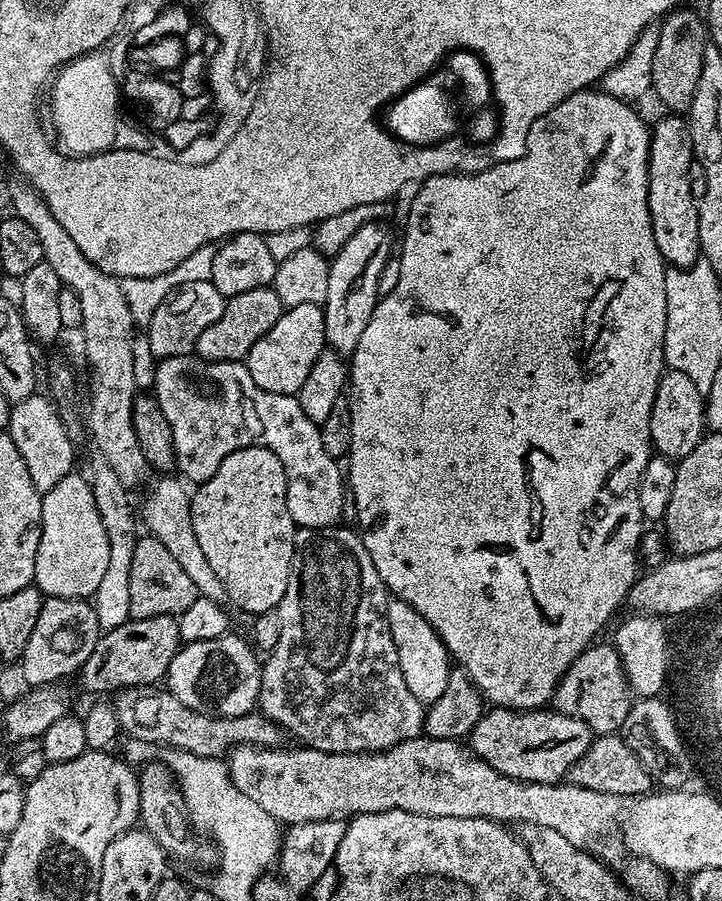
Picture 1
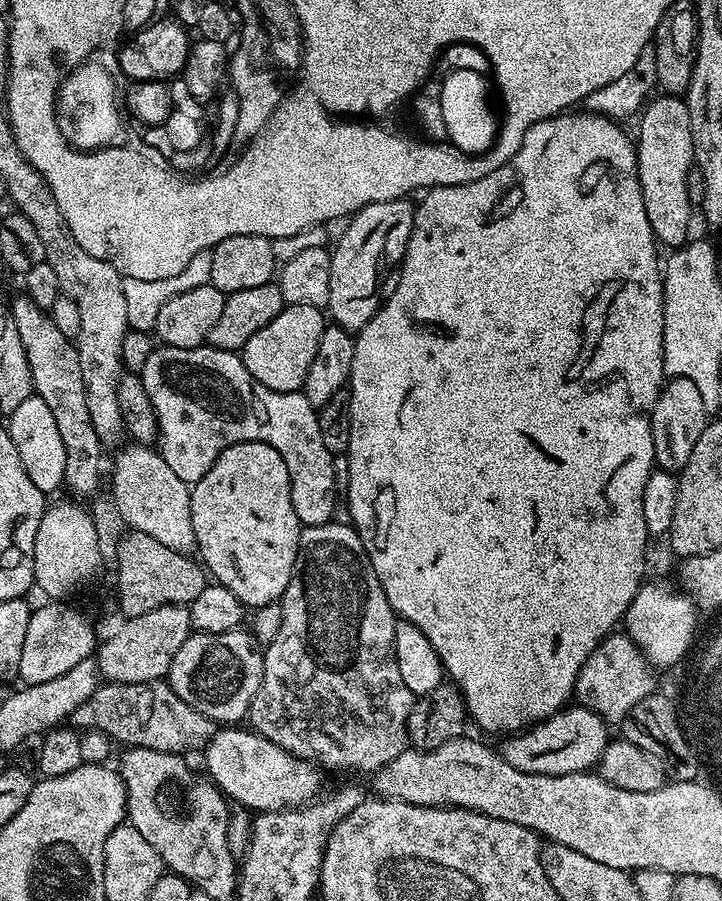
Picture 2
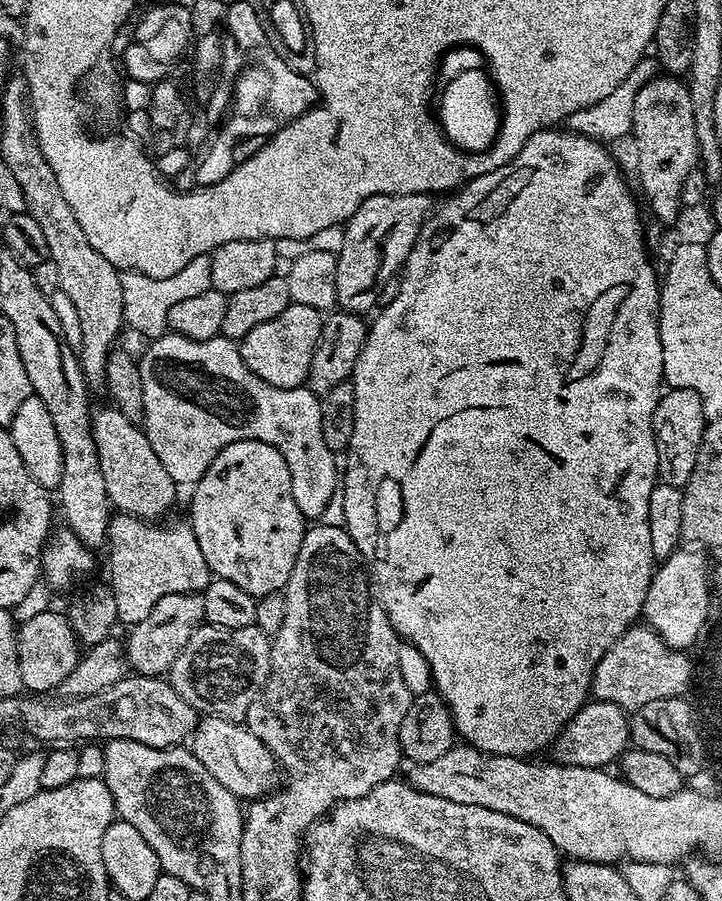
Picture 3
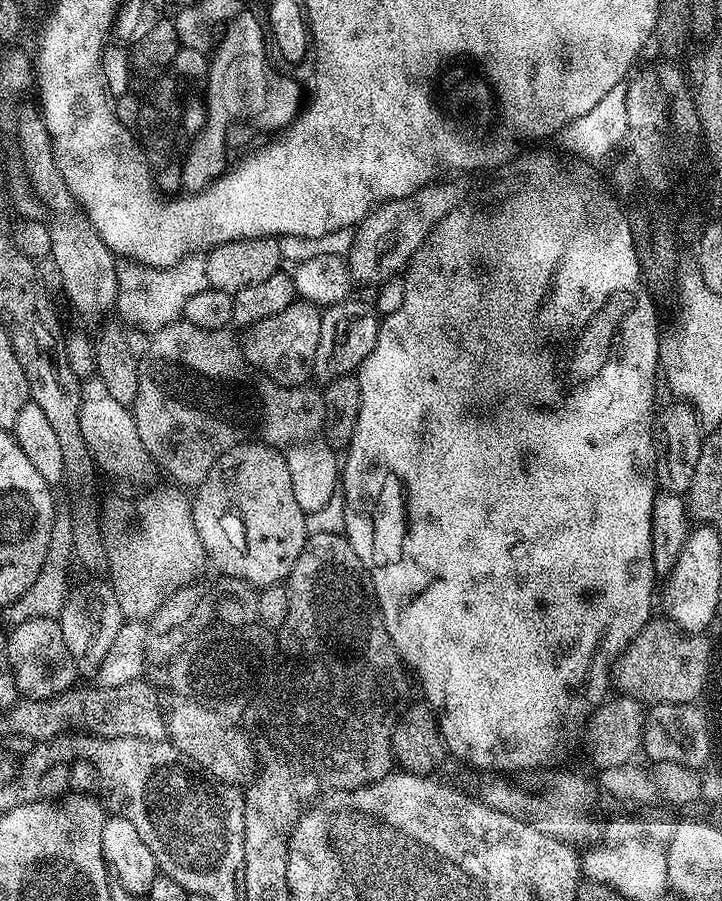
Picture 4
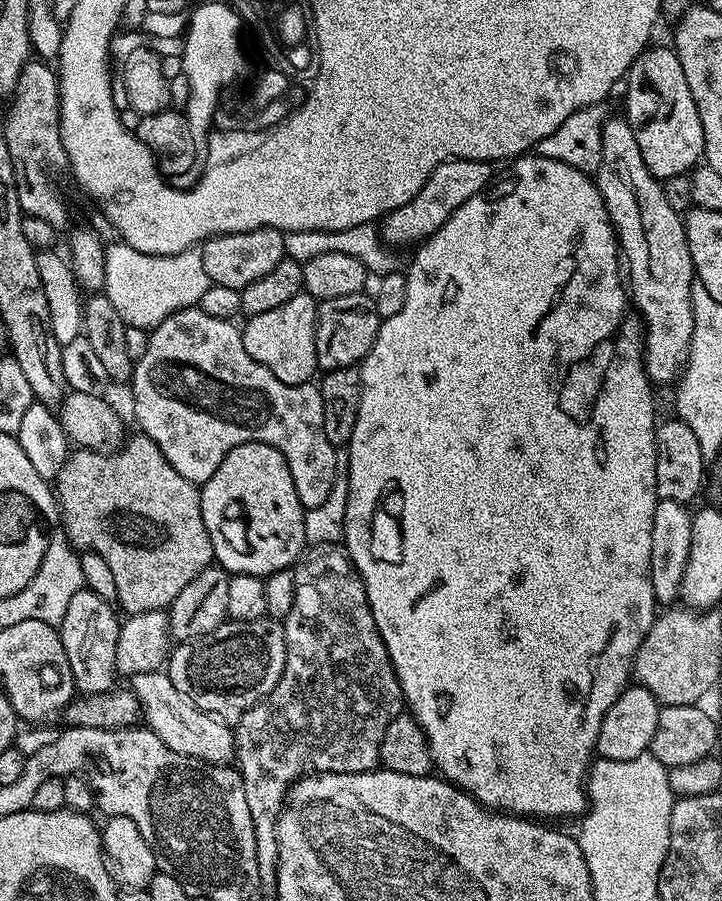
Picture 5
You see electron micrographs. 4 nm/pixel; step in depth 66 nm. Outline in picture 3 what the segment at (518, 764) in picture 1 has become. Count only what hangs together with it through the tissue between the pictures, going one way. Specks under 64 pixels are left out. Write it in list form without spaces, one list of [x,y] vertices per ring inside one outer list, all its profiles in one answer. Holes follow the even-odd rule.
[[[593,699],[591,702],[581,706],[578,714],[570,718],[570,722],[561,730],[560,735],[552,741],[550,751],[553,752],[555,763],[569,764],[570,766],[586,766],[587,768],[604,768],[612,766],[619,761],[620,757],[628,751],[630,747],[630,716],[625,709],[617,704],[612,704],[609,700]]]

